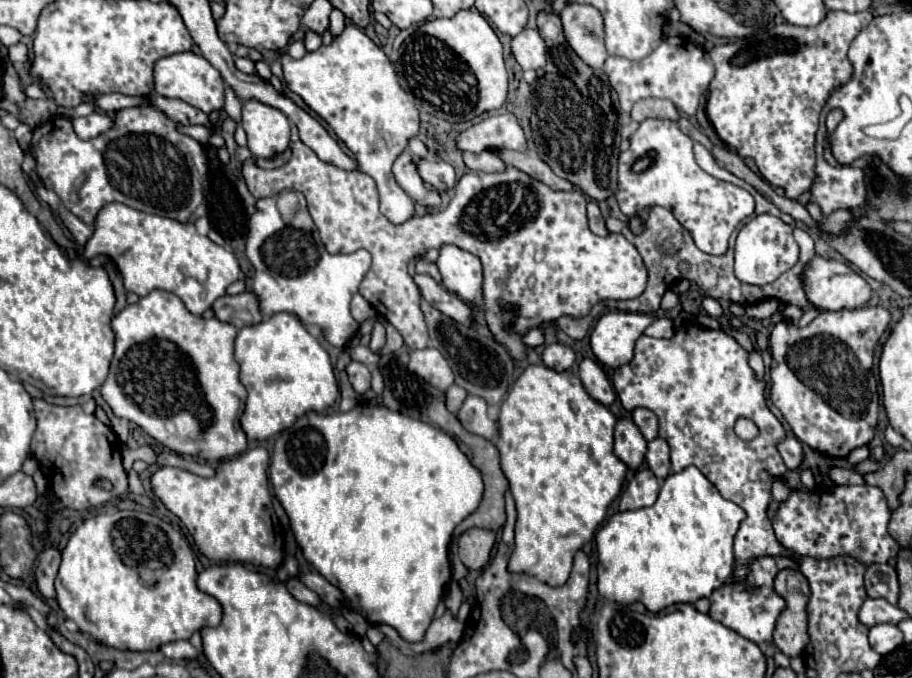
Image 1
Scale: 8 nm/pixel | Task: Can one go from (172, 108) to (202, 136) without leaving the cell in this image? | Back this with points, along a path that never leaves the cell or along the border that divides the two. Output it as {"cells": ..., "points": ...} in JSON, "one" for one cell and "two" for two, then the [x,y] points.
{"cells":"two","points":[[176,123],[181,123],[184,125],[205,126],[205,128],[208,128],[210,130],[210,133],[212,135]]}

